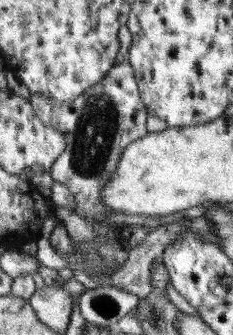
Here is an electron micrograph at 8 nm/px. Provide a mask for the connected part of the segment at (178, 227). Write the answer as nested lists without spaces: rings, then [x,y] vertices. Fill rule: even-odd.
[[[190,207],[185,211],[179,211],[179,213],[173,212],[171,215],[171,223],[158,226],[154,230],[148,233],[146,238],[133,250],[130,251],[129,257],[127,257],[126,263],[121,267],[113,276],[111,276],[111,283],[117,285],[119,289],[125,289],[129,293],[144,298],[147,294],[150,294],[153,290],[151,286],[151,274],[154,267],[153,262],[158,260],[163,255],[163,251],[177,239],[177,235],[185,229],[193,231],[193,233],[201,233],[201,231],[213,232],[213,223],[205,217],[203,219],[203,207]],[[183,217],[189,217],[189,222],[185,222]]]

